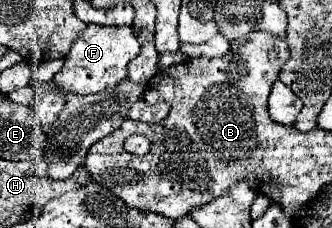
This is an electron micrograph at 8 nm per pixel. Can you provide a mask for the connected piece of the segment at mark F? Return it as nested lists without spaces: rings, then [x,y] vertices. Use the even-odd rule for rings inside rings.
[[[88,23],[82,35],[72,43],[70,53],[64,57],[64,67],[54,75],[54,83],[78,95],[92,95],[104,89],[116,87],[126,77],[126,65],[140,51],[138,37],[130,27],[104,27],[96,23]]]

